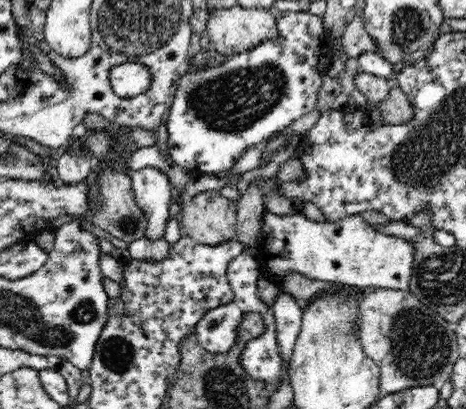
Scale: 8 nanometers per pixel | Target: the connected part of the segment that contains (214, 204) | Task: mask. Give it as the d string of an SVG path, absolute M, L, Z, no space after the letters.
M220 191L201 192L182 204L179 223L192 242L209 246L221 244L236 238L236 201L223 197Z

